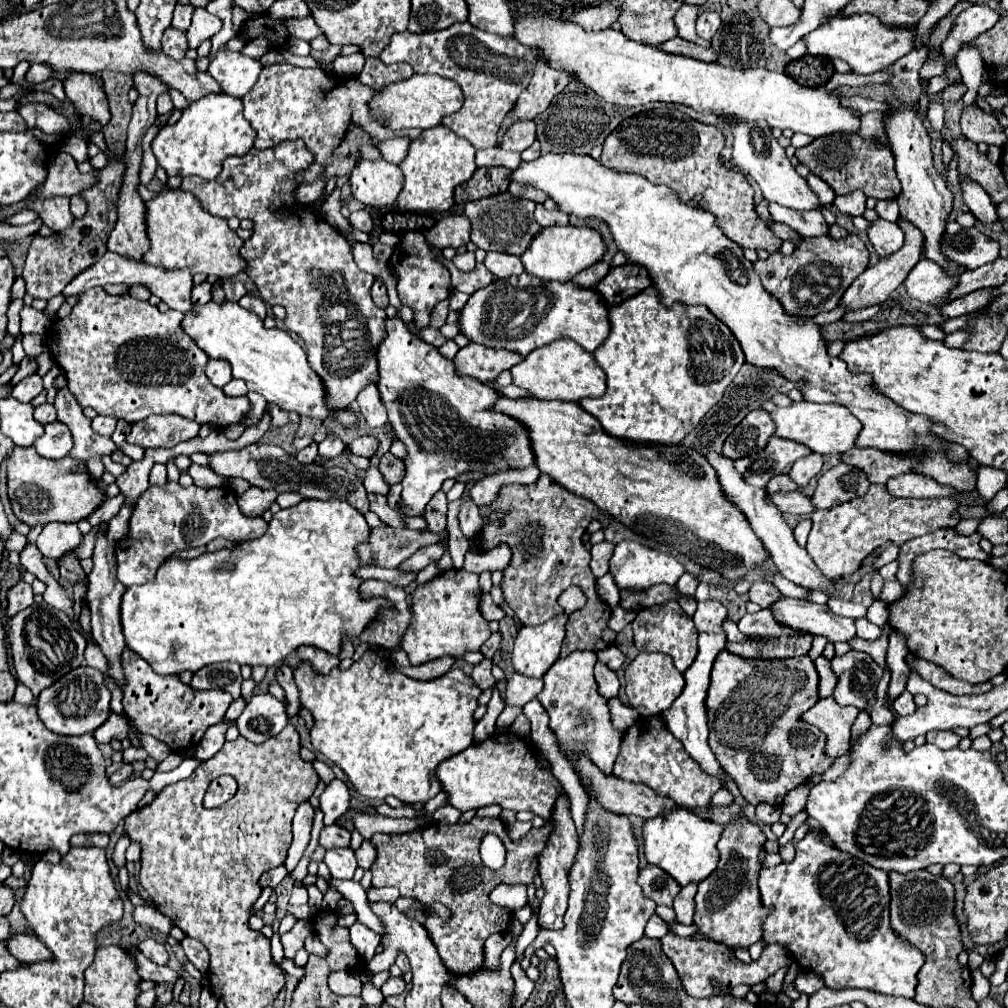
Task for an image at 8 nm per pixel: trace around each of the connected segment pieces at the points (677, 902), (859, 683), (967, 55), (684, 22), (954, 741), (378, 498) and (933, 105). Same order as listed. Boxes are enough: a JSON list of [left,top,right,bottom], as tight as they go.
[[673,884,697,924],[831,652,883,710],[957,46,987,106],[675,4,711,48],[927,732,959,750],[369,494,405,528],[927,100,943,130]]

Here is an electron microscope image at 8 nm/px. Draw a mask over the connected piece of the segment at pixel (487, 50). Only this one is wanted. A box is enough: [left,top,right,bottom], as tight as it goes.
[379,20,537,150]

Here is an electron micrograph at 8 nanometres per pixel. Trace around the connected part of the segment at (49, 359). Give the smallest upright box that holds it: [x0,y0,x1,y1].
[35,350,53,376]

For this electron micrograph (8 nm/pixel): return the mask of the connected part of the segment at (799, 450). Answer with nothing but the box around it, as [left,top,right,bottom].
[735,436,811,488]

